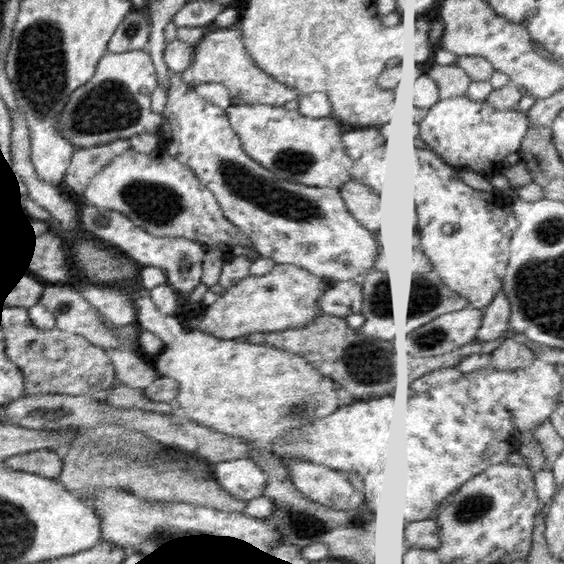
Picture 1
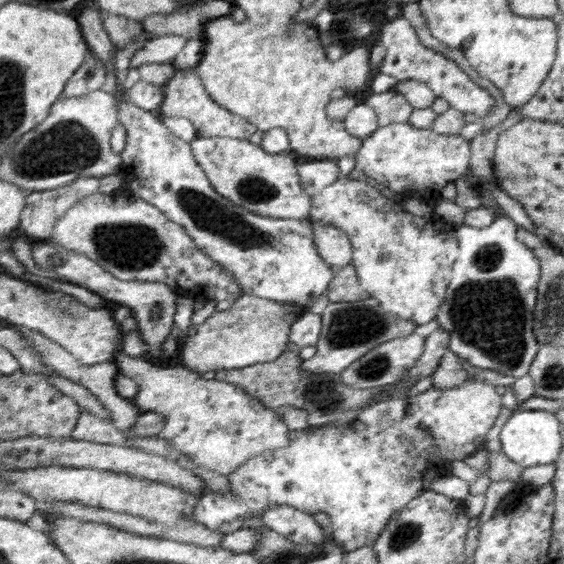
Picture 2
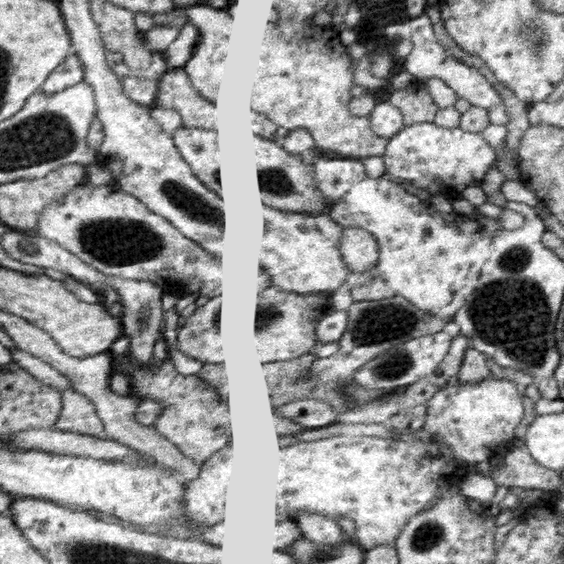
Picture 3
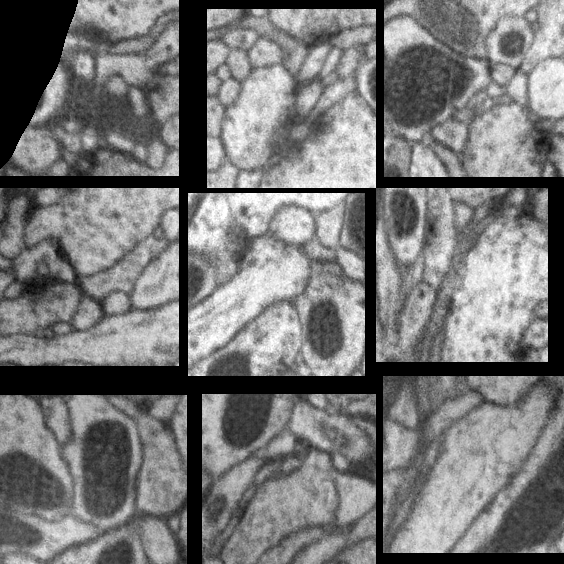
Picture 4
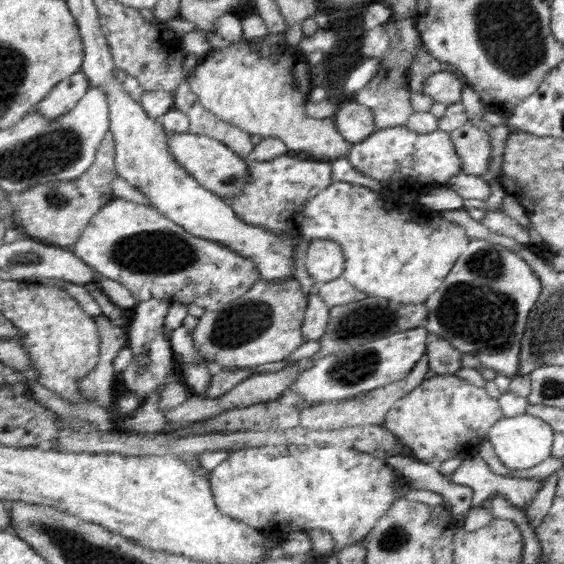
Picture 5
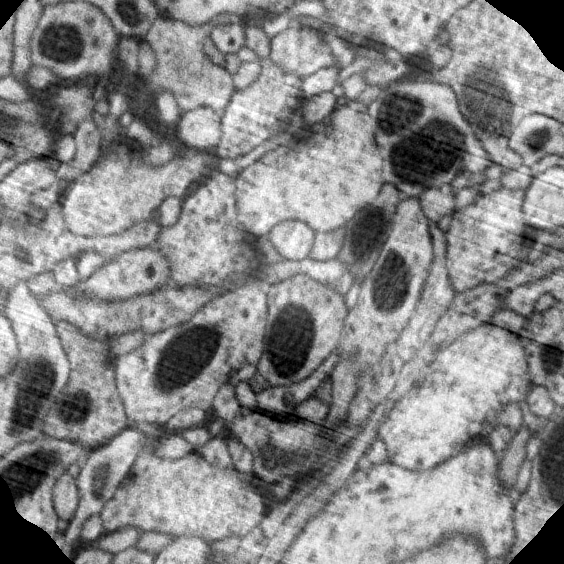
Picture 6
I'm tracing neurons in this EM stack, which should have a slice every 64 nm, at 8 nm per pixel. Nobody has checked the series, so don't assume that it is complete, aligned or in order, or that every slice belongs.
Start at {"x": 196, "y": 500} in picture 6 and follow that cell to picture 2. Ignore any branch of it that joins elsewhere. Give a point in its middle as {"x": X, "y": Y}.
{"x": 90, "y": 336}

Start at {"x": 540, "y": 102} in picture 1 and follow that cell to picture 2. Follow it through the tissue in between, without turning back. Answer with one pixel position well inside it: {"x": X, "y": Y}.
{"x": 481, "y": 161}

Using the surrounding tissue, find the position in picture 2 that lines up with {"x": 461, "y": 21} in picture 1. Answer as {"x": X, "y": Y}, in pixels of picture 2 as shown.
{"x": 401, "y": 49}

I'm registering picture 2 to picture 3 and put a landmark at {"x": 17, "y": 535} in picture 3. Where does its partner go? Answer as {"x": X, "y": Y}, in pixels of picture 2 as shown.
{"x": 37, "y": 545}

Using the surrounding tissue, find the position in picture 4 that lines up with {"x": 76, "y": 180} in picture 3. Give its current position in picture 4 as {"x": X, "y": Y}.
{"x": 157, "y": 429}

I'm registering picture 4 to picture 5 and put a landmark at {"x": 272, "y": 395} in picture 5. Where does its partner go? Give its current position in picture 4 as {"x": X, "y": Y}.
{"x": 397, "y": 306}

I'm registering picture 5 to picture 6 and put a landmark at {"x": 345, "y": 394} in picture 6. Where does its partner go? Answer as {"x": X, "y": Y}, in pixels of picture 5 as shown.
{"x": 234, "y": 401}

